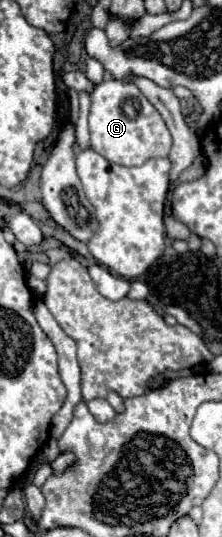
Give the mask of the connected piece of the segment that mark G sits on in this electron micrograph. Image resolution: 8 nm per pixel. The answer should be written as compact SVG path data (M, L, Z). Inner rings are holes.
M105 80L95 86L89 94L89 132L91 148L113 164L121 166L141 166L143 162L159 156L167 156L171 150L171 134L161 118L161 114L151 106L151 102L141 94L133 82Z

